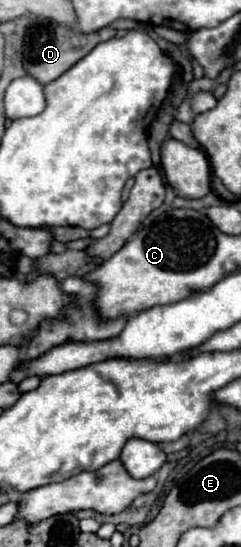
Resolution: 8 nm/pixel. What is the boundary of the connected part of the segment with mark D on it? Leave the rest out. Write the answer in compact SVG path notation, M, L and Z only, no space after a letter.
M36 19L26 35L24 41L24 67L26 73L32 75L34 79L38 79L42 85L48 85L50 81L58 79L62 73L66 73L74 63L78 63L84 55L88 55L98 43L108 41L116 35L116 29L112 27L104 27L96 33L90 35L82 35L82 33L74 33L72 29L60 25L60 23L52 23L44 21L44 19Z

